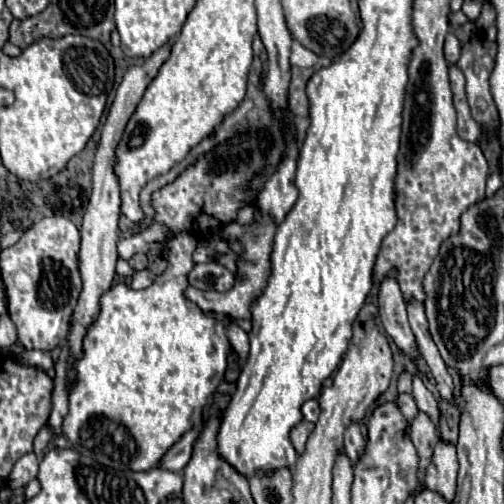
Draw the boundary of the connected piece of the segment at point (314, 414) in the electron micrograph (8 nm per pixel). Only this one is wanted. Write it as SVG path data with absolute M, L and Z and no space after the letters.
M311 398L311 400L307 400L307 402L301 406L301 412L303 412L303 418L305 418L305 420L309 420L309 422L317 422L321 410L319 410L317 400Z

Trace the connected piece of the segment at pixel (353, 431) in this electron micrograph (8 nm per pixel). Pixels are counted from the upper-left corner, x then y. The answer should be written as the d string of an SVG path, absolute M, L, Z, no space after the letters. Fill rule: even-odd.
M351 422L345 432L343 432L343 444L345 444L345 452L351 458L351 462L355 462L359 458L359 454L365 448L365 438L363 438L363 430L359 422Z

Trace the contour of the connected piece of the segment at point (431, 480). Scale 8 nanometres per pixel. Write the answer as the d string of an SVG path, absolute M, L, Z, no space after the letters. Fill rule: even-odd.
M439 440L431 456L431 464L427 466L425 472L425 486L437 490L447 502L451 502L457 490L457 470L459 464L457 464L455 446L447 440Z

